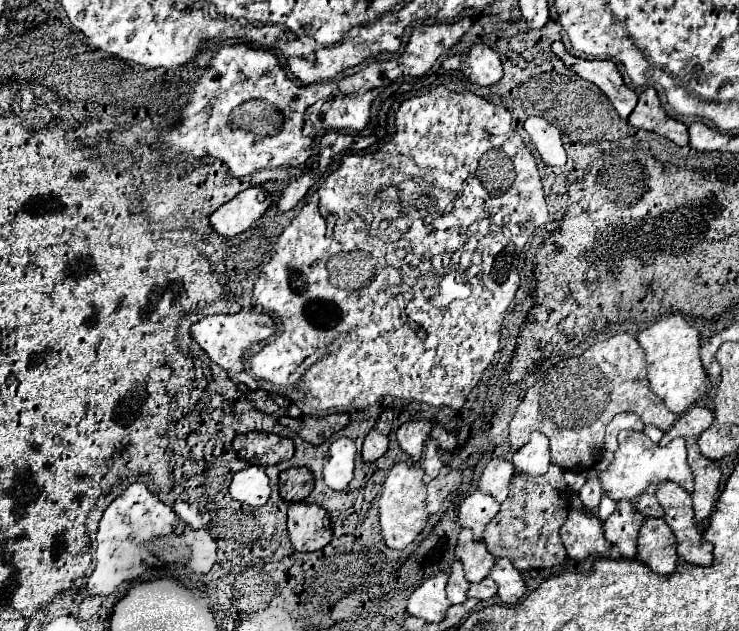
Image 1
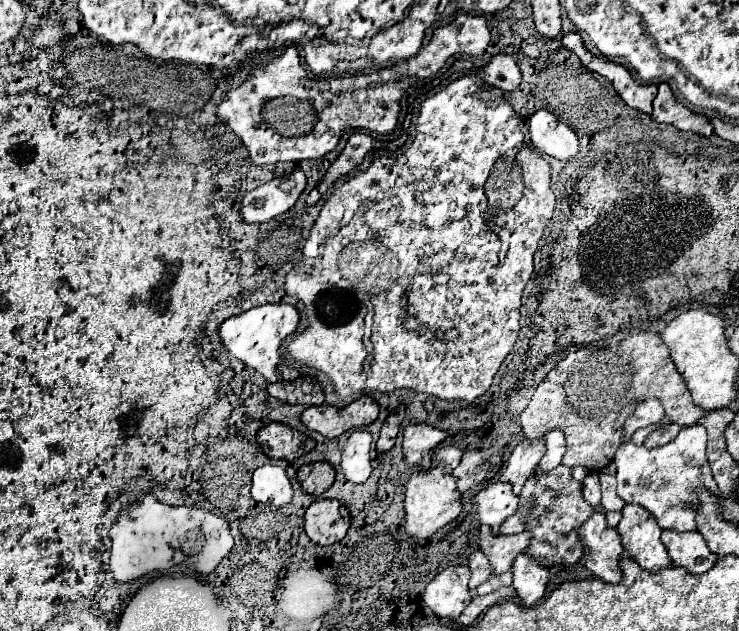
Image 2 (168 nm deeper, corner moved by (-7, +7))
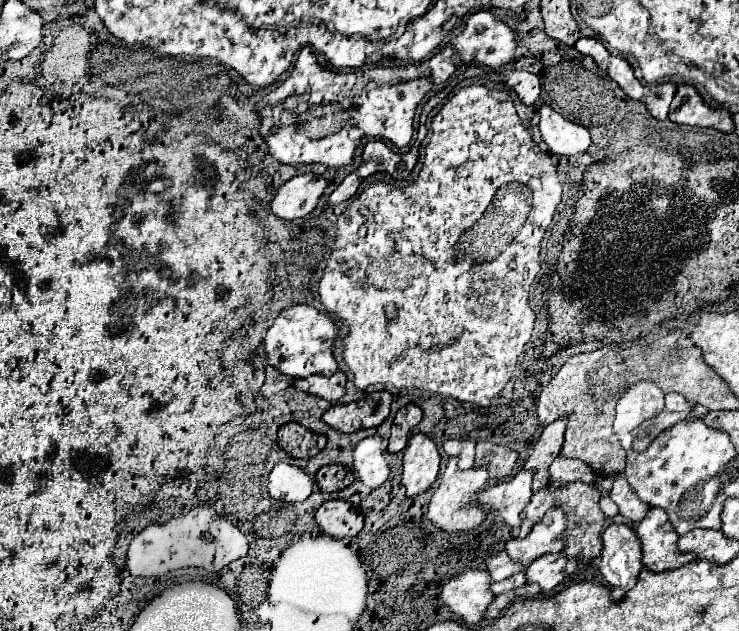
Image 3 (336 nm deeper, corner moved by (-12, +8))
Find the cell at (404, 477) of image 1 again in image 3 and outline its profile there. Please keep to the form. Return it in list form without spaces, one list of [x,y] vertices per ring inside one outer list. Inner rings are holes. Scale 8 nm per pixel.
[[[450,457],[448,465],[440,477],[440,485],[434,489],[434,495],[432,495],[430,503],[426,505],[428,507],[426,519],[430,519],[442,531],[468,531],[468,529],[478,527],[484,519],[484,513],[476,501],[476,493],[486,485],[488,473],[486,473],[486,469],[462,471],[456,467],[456,463],[458,463],[458,459]]]

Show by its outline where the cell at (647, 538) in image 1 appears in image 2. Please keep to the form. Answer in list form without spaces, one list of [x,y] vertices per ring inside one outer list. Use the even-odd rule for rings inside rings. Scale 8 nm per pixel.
[[[663,532],[663,544],[673,560],[673,566],[683,566],[693,574],[703,574],[713,568],[719,560],[709,548],[699,532]]]

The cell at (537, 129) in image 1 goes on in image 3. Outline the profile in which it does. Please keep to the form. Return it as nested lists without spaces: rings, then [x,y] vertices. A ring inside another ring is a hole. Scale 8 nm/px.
[[[540,105],[538,113],[540,113],[538,127],[550,151],[558,155],[578,155],[588,151],[592,139],[586,127],[580,127],[578,123],[566,119],[548,105]]]

